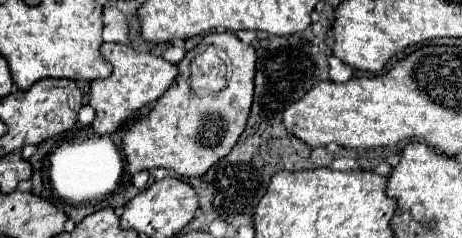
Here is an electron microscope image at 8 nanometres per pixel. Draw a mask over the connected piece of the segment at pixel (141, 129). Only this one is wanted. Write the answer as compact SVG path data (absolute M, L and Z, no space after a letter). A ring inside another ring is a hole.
M212 32L200 46L216 46L230 58L232 74L224 88L208 96L198 96L190 86L190 64L196 56L196 48L186 52L186 58L178 64L178 76L174 84L156 102L156 108L148 116L132 122L122 138L122 150L126 156L126 172L136 174L140 170L168 168L182 178L202 176L210 166L224 158L246 128L254 94L254 68L256 54L250 44L242 44L232 32Z

